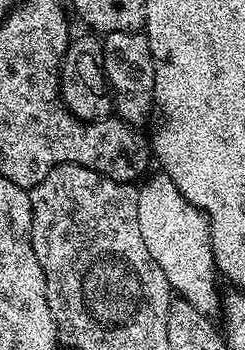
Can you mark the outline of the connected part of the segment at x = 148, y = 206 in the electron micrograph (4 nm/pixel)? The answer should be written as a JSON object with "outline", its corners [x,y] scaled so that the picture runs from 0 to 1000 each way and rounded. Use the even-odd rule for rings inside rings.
{"outline":[[[633,491],[563,540],[555,620],[600,720],[682,794],[694,826],[735,854],[780,863],[816,894],[882,906],[878,897],[906,889],[910,846],[886,817],[894,789],[861,703],[853,629],[833,606],[747,566],[690,500]]]}

